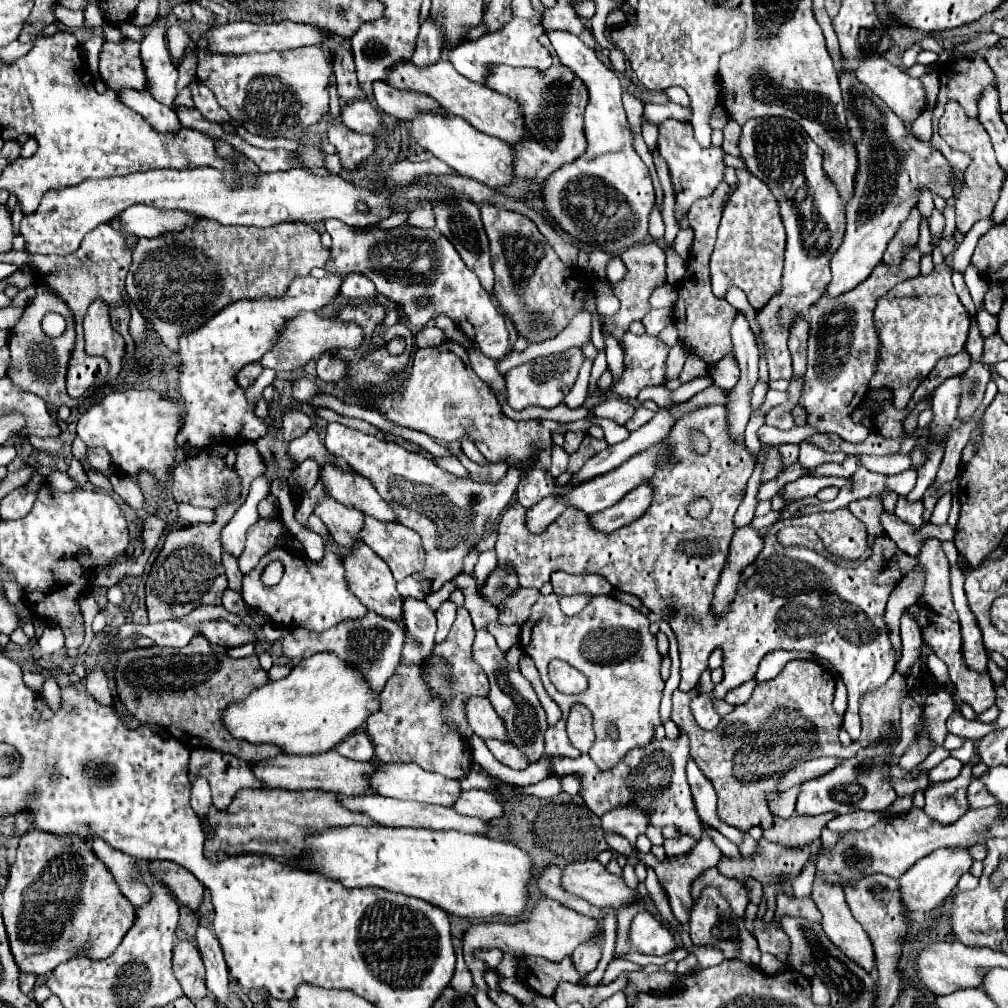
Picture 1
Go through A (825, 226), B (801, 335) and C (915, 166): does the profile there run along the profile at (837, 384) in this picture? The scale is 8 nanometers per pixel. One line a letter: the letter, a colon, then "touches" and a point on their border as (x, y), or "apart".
A: touches (813, 304)
B: touches (807, 348)
C: touches (856, 285)

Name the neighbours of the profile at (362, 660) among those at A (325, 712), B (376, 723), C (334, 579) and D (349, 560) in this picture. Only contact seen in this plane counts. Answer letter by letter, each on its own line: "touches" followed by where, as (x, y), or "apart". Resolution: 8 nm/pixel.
A: touches (346, 664)
B: touches (388, 679)
C: touches (327, 628)
D: touches (385, 616)

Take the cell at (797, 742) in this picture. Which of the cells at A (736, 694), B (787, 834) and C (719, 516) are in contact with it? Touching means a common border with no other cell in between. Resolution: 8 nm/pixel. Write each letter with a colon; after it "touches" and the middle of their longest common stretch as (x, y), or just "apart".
A: touches (749, 698)
B: touches (771, 826)
C: touches (861, 699)

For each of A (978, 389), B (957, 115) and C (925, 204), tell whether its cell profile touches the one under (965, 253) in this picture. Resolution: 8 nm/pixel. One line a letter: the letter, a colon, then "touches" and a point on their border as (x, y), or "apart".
A: apart
B: touches (974, 223)
C: apart

